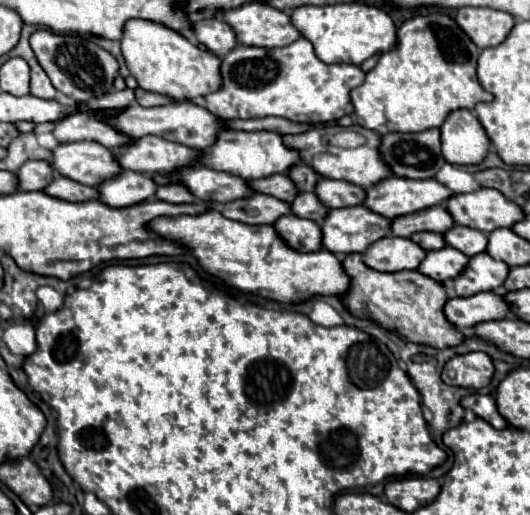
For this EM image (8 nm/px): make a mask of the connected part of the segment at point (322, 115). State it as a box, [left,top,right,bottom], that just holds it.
[203,37,365,123]

